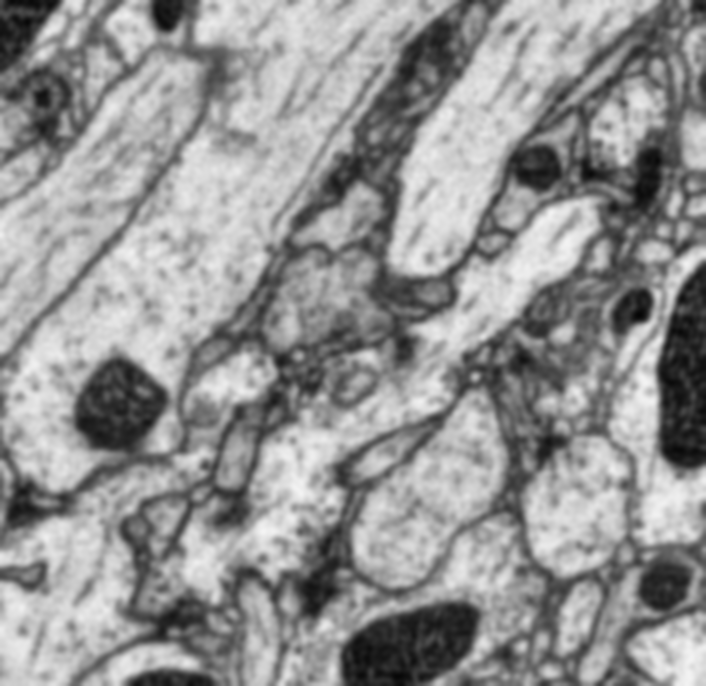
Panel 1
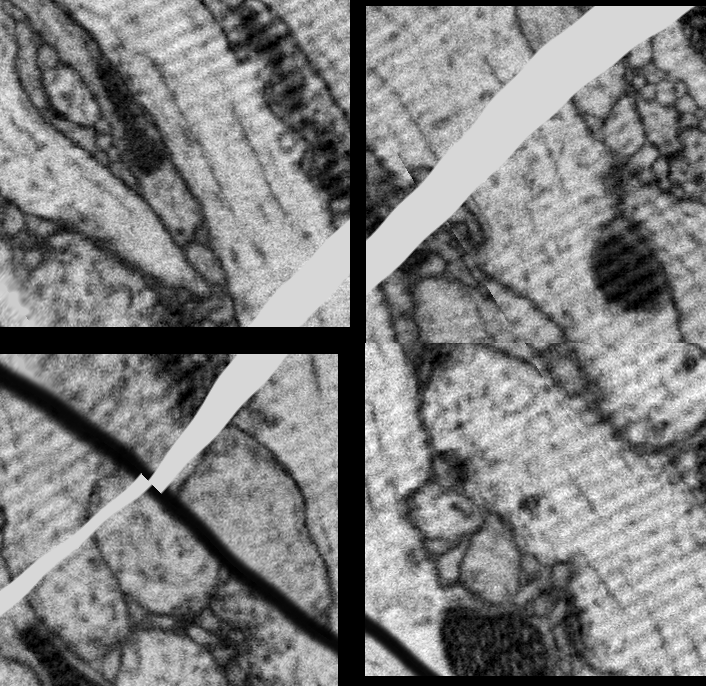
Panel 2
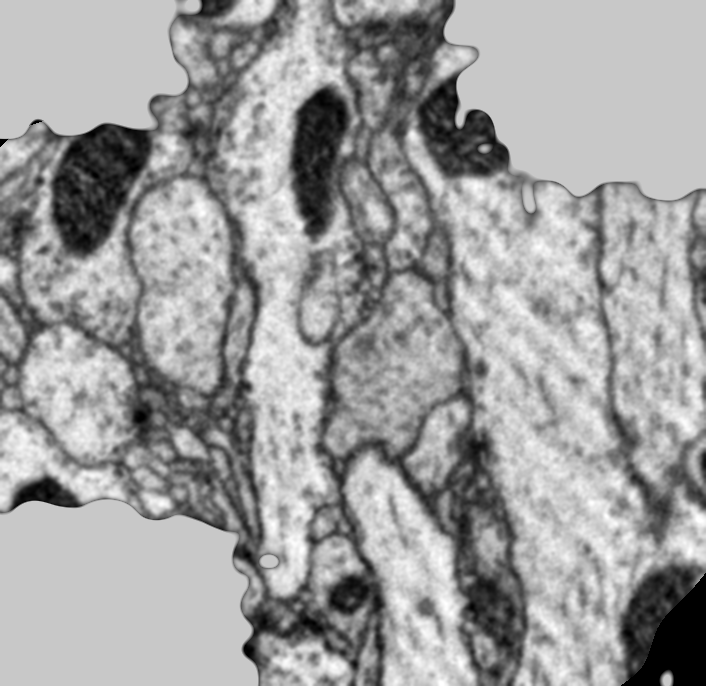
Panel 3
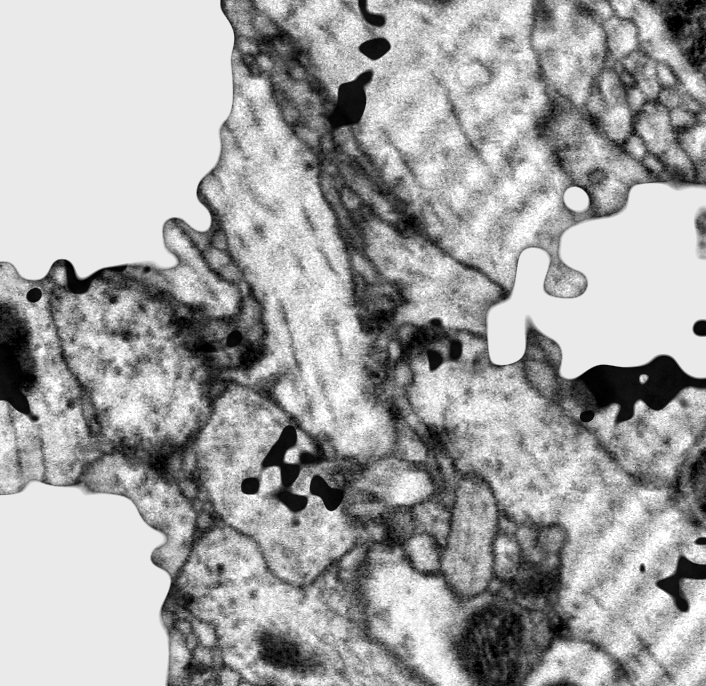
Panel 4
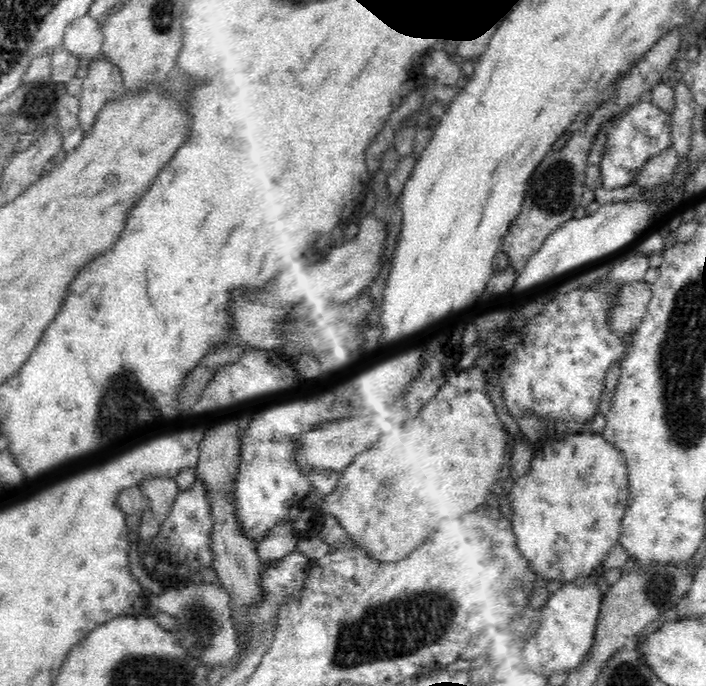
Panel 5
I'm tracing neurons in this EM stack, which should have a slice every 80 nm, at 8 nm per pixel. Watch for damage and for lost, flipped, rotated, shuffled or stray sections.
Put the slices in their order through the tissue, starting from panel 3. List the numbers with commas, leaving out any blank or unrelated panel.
3, 1, 5, 4, 2

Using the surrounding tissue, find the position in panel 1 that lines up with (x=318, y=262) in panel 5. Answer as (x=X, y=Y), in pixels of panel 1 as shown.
(x=304, y=226)

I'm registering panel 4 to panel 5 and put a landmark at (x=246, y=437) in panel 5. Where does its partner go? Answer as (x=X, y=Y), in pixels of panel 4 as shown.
(x=445, y=467)

